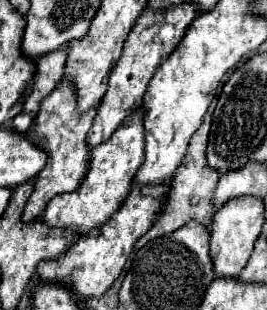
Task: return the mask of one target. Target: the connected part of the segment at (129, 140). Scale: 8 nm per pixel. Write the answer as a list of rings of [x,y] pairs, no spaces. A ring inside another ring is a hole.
[[[138,108],[138,112],[132,112],[110,136],[110,140],[98,144],[98,148],[92,148],[92,158],[90,158],[90,170],[82,182],[82,186],[74,194],[60,194],[50,200],[50,204],[44,210],[44,220],[50,226],[62,226],[62,228],[74,228],[78,234],[84,234],[88,228],[96,228],[98,224],[106,222],[126,200],[126,196],[132,190],[130,176],[138,170],[138,164],[144,161],[145,134],[144,116],[146,110]]]

